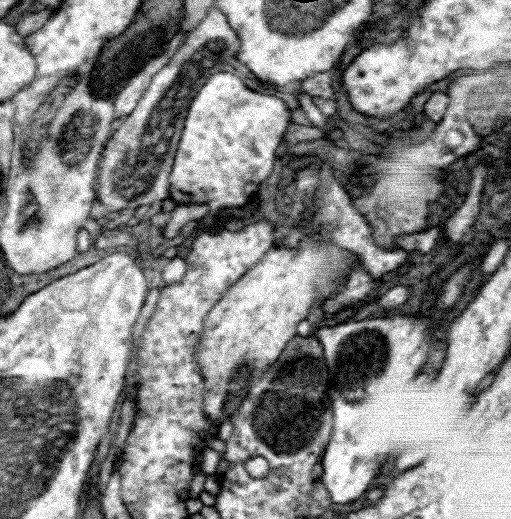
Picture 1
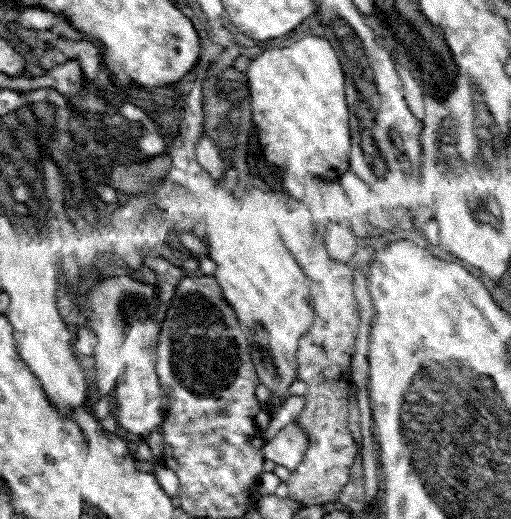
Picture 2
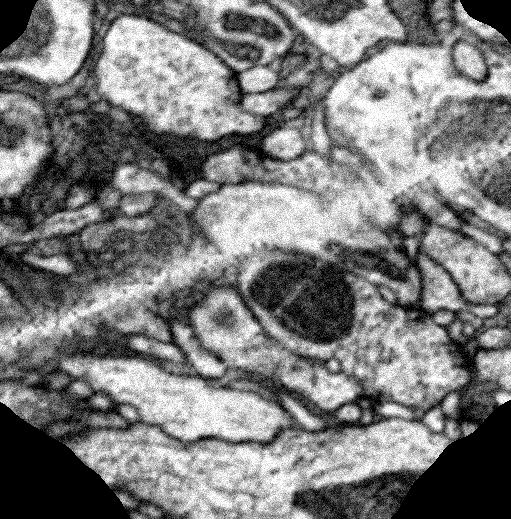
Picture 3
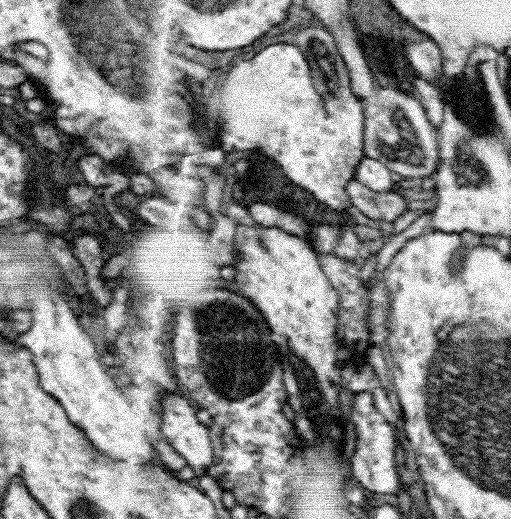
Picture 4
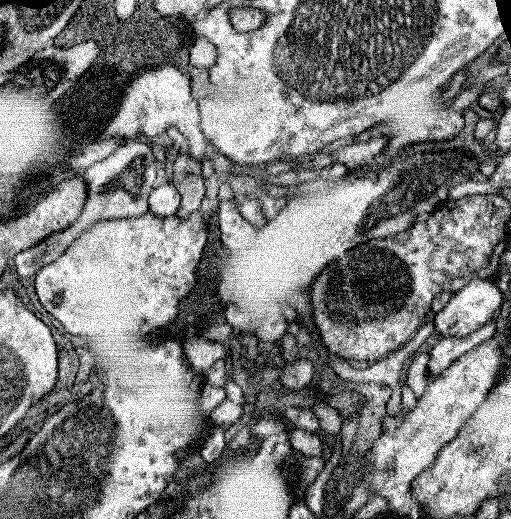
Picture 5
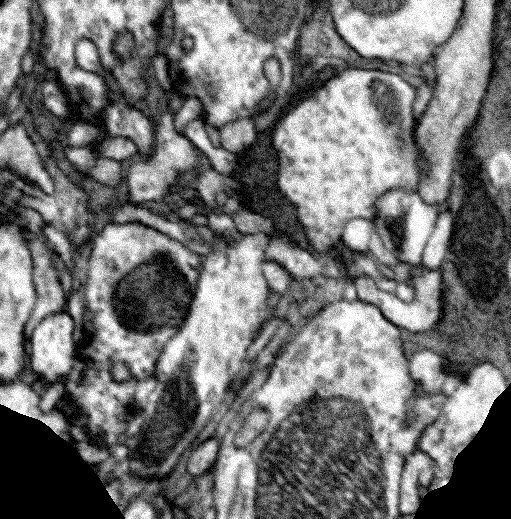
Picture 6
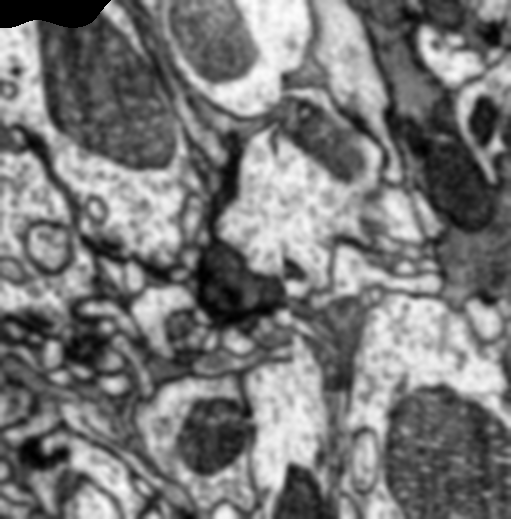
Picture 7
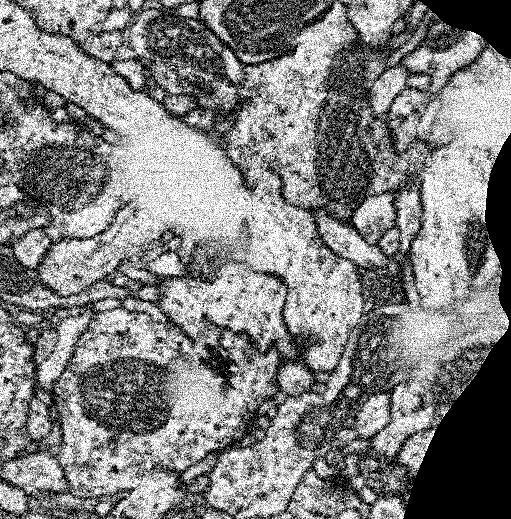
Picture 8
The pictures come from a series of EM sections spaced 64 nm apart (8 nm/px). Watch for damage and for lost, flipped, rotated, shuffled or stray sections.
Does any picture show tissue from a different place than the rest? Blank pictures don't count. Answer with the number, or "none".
8

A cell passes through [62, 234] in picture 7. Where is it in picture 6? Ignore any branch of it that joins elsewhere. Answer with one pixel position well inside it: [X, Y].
[124, 45]

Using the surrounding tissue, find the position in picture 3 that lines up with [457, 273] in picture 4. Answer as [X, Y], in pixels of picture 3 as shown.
[390, 89]

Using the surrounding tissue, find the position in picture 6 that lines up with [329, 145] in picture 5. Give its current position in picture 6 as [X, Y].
[268, 375]

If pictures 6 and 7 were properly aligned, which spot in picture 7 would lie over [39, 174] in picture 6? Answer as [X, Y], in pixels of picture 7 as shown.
[46, 398]

